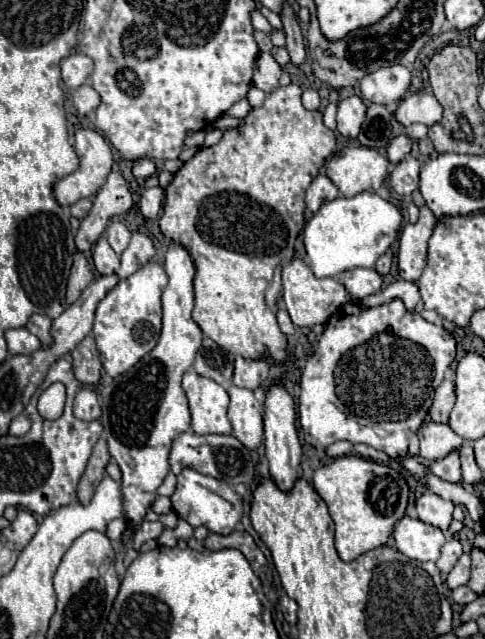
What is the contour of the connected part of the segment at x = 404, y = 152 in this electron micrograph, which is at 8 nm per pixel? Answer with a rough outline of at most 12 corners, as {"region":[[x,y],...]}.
{"region":[[400,134],[388,146],[388,160],[404,160],[412,140]]}

